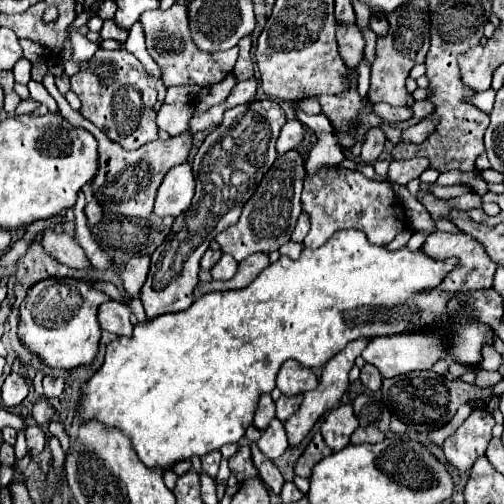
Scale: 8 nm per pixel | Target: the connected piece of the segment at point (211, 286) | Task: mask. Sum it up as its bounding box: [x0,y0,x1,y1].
[197,253,269,293]

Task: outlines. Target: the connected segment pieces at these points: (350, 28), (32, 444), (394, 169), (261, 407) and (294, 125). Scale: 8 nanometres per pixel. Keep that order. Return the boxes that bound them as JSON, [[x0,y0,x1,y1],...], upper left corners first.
[[337,25,365,67],[25,427,45,457],[387,157,429,185],[253,393,275,429],[277,119,305,153]]

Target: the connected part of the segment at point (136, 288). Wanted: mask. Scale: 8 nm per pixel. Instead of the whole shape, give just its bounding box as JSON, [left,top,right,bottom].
[121,255,149,297]

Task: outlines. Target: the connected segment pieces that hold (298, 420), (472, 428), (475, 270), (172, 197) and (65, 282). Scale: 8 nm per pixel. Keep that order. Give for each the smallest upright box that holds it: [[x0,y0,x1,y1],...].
[[285,337,369,445],[443,409,495,473],[421,231,497,291],[155,163,195,217],[17,277,109,369]]

